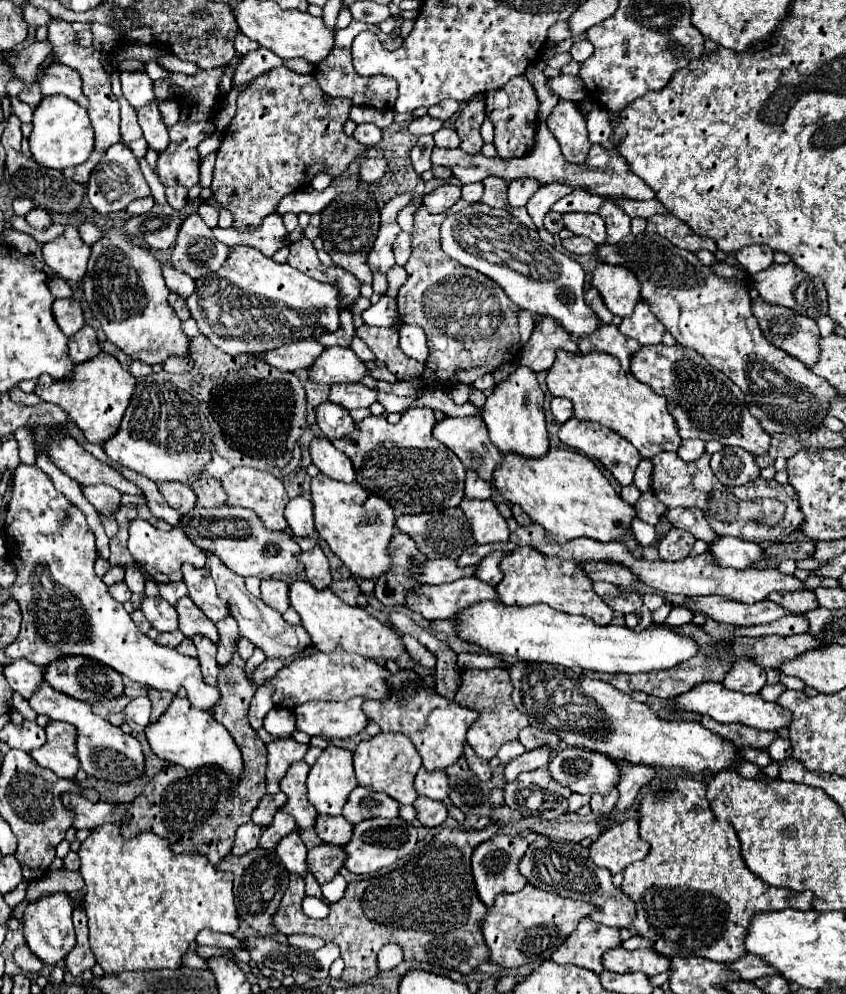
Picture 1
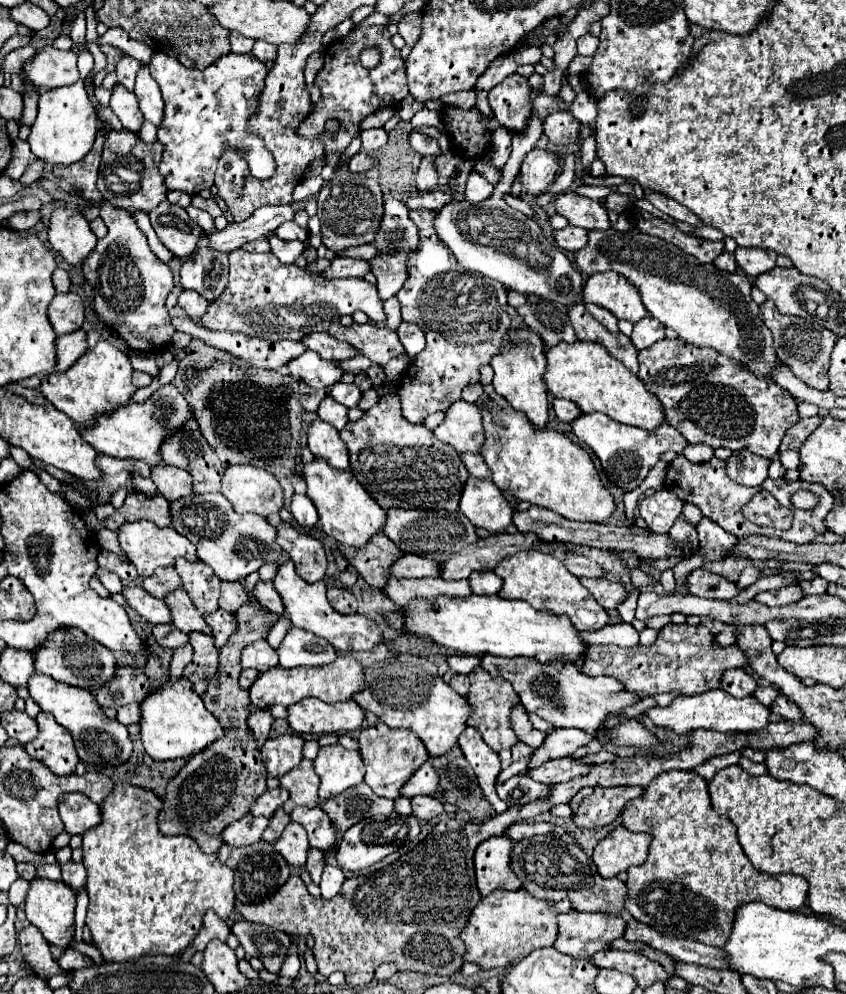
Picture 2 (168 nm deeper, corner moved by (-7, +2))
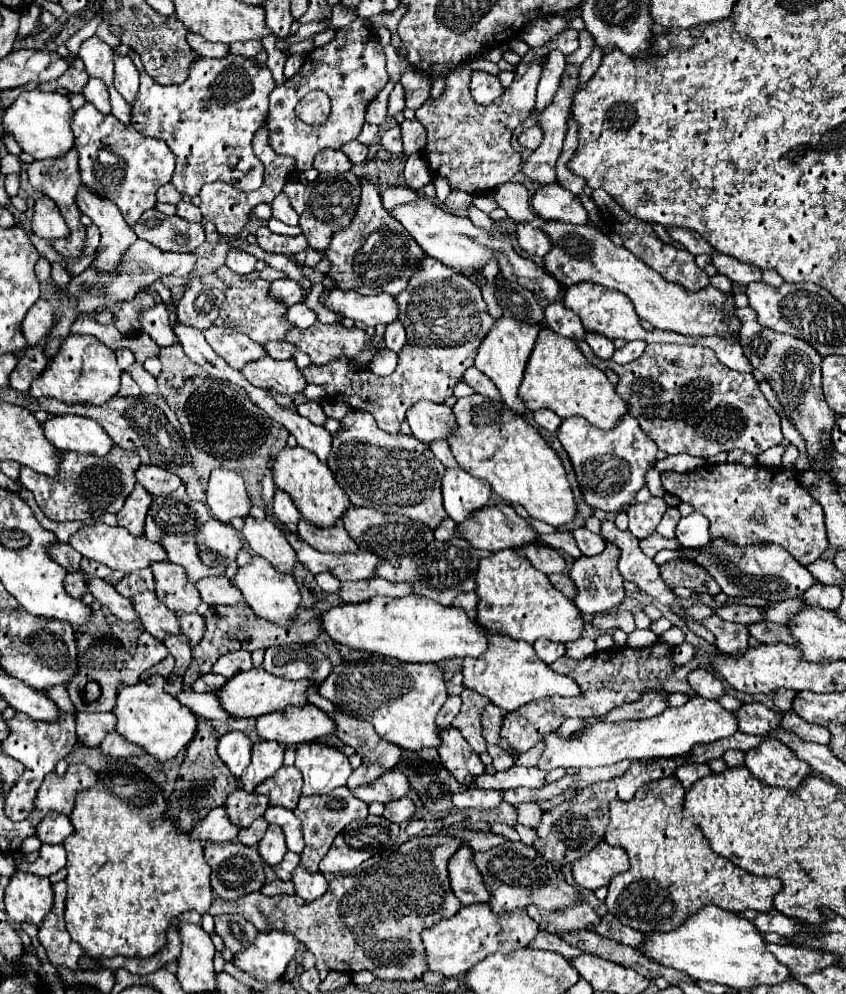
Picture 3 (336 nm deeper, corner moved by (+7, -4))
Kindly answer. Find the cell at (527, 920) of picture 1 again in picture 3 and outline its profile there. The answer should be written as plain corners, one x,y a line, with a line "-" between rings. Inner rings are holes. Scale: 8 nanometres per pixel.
470,904
462,906
454,918
442,920
432,928
422,932
422,940
428,954
428,968
432,972
440,972
446,978
464,976
472,966
484,960
488,954
500,952
510,954
514,950
528,948
534,936
538,934
538,926
528,916
526,910
514,910
512,914
494,914
490,904

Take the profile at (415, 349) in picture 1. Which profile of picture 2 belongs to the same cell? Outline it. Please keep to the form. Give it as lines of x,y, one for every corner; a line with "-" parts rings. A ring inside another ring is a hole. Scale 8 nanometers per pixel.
402,322
398,326
398,336
400,336
400,342
404,344
406,352
410,358
414,358
416,354
420,354
420,350
424,350
424,334
422,330
416,326
416,324
410,324
410,322

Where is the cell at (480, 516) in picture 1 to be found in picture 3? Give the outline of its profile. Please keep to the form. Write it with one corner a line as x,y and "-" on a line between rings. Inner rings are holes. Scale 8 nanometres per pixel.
462,468
446,470
442,478
444,510
454,522
464,522
472,518
474,512
482,510
490,498
490,484
474,478

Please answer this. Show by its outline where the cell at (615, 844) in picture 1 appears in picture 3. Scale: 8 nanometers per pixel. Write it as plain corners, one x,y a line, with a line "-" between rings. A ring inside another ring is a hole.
604,840
572,864
576,884
586,890
598,890
600,886
608,886
614,874
626,872
628,868
630,864
626,850
620,846
610,846

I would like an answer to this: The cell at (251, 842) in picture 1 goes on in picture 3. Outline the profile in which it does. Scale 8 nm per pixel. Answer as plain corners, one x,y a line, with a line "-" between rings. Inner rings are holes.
214,808
202,822
198,822
198,826
194,826
194,830
190,832
192,840
200,840
200,842
236,842
238,840
238,832
242,828
232,824
226,808

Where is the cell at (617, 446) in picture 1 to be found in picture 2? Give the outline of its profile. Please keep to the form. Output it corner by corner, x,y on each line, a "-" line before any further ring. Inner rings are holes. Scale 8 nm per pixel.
600,412
580,414
572,422
572,428
574,428
574,434
578,436
578,440
588,444
592,448
592,452
598,456
608,480
612,484
616,484
618,488
622,488
624,492
638,488
644,482
644,478
648,476
650,468
660,460
660,456
664,452
668,452
668,450
682,452
684,446
688,444
684,440
684,436
676,428
672,428
668,422
660,424
660,428
656,428
652,432
644,432
642,428
614,422
612,418
608,418
606,414
600,414

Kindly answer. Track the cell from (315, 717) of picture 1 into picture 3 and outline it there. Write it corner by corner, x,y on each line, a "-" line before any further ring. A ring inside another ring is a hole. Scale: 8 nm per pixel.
288,706
286,710
258,718
256,732
264,740
274,740
286,746
298,746
336,730
332,718
316,706

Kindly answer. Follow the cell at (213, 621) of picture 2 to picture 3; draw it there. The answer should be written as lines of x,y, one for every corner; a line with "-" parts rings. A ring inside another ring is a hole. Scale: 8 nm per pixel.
178,612
176,616
178,616
178,620
180,620
182,634
190,640
192,646
196,646
196,644
202,640
204,632
206,632
206,620
204,620
204,616
198,614
198,612
192,612
192,614

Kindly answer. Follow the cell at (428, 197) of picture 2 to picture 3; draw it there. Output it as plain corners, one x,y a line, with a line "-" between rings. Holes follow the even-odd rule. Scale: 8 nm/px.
386,188
382,192
382,204
388,212
392,212
396,206
416,202
416,200
418,200
418,192
414,192
410,188

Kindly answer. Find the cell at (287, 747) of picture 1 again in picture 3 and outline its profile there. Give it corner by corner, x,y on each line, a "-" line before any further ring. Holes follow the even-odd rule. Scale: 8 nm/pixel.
266,740
260,744
254,744
252,746
252,762
240,776
242,790
252,794
254,788
258,784
262,784
266,778
274,776
282,764
284,764
284,746
282,744
266,742

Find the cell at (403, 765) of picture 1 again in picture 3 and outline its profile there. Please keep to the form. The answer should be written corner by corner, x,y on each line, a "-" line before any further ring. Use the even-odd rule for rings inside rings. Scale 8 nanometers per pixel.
334,712
334,722
336,722
336,736
344,742
344,744
348,744
348,746
352,746
354,750
356,750
356,754
360,754
362,756
362,764
352,772
352,776
348,778
348,788
350,790
356,790
356,788
360,788
360,786
368,786
368,784
372,784
374,780
378,780
380,776
384,776
386,772
390,772
390,770
394,770
400,762
402,762
402,750
398,748
398,746
394,746
392,742
386,742
384,738
380,738
378,734
376,734
376,730
374,730
374,726
370,726
370,722
366,722
366,720
360,720
360,718
352,718
352,716
348,716
348,714
344,714
344,712

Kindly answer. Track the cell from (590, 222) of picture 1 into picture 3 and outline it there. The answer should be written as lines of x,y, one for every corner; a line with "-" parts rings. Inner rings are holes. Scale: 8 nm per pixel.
548,184
538,188
536,194
532,196
532,208
544,220
578,224
578,226
584,226
590,222
578,196
558,184

